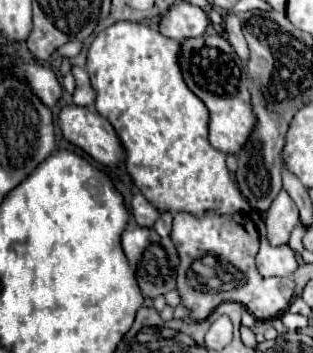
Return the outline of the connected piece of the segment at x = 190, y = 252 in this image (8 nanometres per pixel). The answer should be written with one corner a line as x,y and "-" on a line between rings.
177,213
173,219
173,231
171,239
179,253
179,275
177,275
177,291
181,293
183,305
191,311
193,321
205,321
209,313
221,305
223,301
237,301
255,319
273,319
281,311
289,307
289,301
293,297
293,279
291,277
261,277
255,269
255,255
259,251
259,233
253,223
247,221
247,225
241,225
241,221
233,215
215,215
207,213
201,219
193,217
189,213

